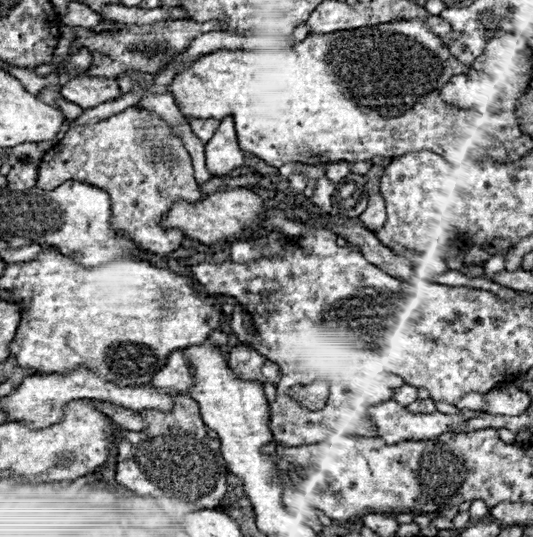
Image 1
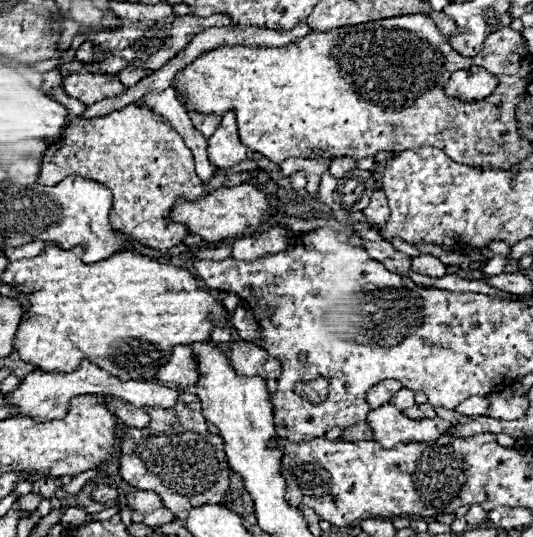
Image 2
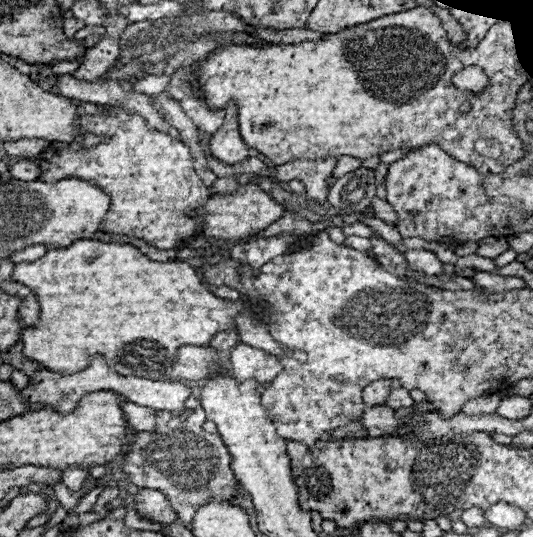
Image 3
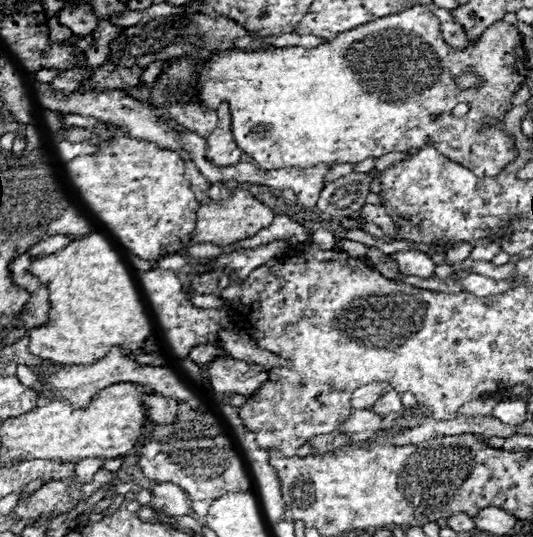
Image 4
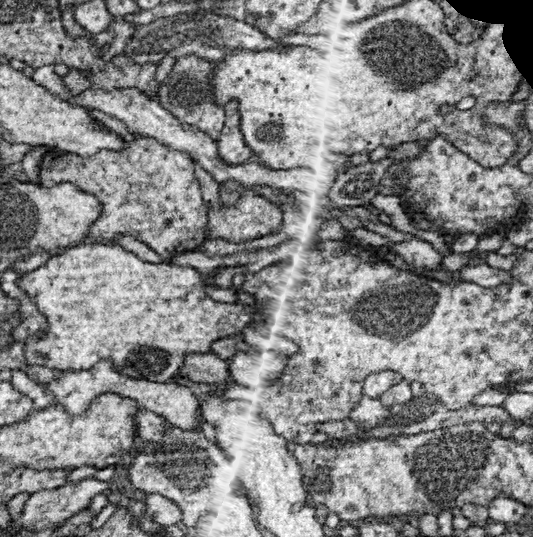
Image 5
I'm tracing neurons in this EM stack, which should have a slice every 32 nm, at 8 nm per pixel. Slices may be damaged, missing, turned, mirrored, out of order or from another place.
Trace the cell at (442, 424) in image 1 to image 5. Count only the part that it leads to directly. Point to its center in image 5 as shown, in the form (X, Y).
(370, 413)

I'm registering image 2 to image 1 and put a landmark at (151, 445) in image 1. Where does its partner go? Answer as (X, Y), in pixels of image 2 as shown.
(153, 441)

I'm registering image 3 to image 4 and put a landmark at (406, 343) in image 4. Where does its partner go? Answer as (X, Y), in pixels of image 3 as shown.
(412, 340)

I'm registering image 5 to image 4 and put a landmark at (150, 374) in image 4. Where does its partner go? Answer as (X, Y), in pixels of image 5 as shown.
(130, 389)

